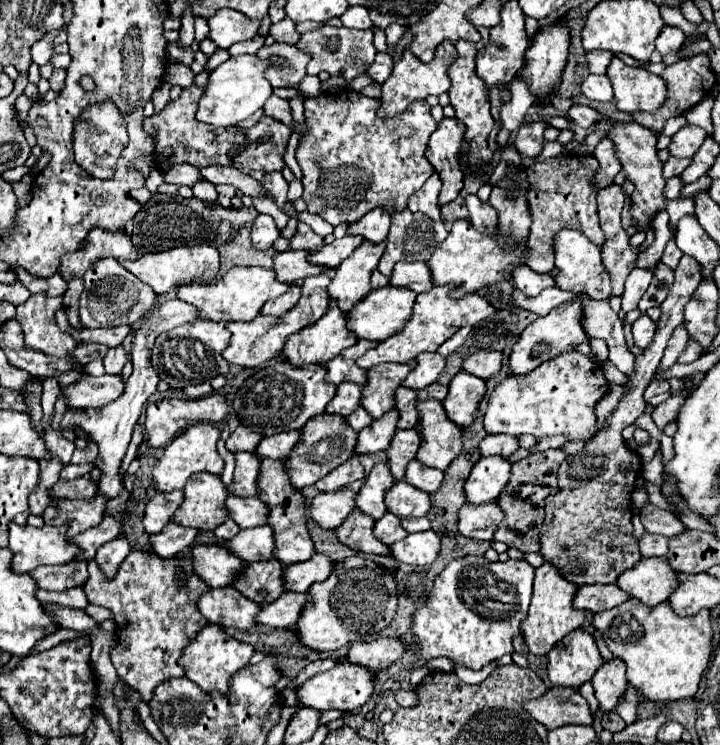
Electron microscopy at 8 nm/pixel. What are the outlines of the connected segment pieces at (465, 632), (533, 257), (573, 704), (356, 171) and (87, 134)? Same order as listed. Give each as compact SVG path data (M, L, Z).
M467 555L467 557L453 559L453 561L435 577L435 585L433 585L433 591L431 591L431 595L429 595L429 601L427 601L425 605L421 605L421 607L415 611L415 615L413 615L413 627L411 627L411 631L413 631L413 639L415 639L413 645L415 645L415 649L417 649L417 655L419 655L421 659L425 659L425 661L435 659L435 657L447 657L447 659L451 659L453 663L465 665L465 667L469 667L469 669L483 669L483 667L489 665L491 661L497 661L501 655L513 653L511 641L513 641L515 635L521 633L521 631L519 631L519 625L521 625L521 621L527 617L527 609L529 609L529 601L531 601L533 571L535 571L535 569L533 569L525 559L519 559L519 561L509 559L509 561L505 561L505 563L501 563L501 561L487 561L485 557L475 557L475 555Z
M561 153L557 157L545 159L541 163L535 163L527 169L529 177L529 193L527 193L527 205L531 211L531 233L527 237L527 259L525 265L537 273L549 273L553 265L553 235L561 229L577 229L581 233L587 233L587 239L595 245L603 245L605 235L599 227L597 217L597 189L591 185L593 173L597 171L599 163L593 159L593 155L573 155L573 153Z
M551 687L543 697L533 701L523 701L525 711L545 725L547 729L557 729L571 723L593 725L589 703L575 689Z
M353 89L305 99L305 125L295 127L301 135L295 157L303 171L303 199L309 213L327 219L333 227L339 223L355 223L375 207L381 207L387 213L403 211L409 197L421 189L433 173L433 167L425 159L425 149L431 133L437 129L437 123L431 117L431 107L427 101L415 101L409 109L405 109L405 113L401 113L401 117L393 119L379 119L377 109L379 99L369 99Z
M109 100L97 105L89 105L89 109L85 109L81 117L77 117L77 125L73 131L73 155L75 155L75 163L81 165L91 177L109 179L115 173L115 163L119 159L119 153L128 141L127 133L122 133L122 121L120 110Z

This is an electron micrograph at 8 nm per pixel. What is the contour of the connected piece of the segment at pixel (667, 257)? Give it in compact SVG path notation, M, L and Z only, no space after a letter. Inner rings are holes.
M669 239L669 241L667 241L667 247L665 247L665 253L663 253L663 257L661 257L661 263L667 265L669 269L675 269L677 263L679 263L679 259L681 259L681 255L683 255L683 253L677 249L675 241Z

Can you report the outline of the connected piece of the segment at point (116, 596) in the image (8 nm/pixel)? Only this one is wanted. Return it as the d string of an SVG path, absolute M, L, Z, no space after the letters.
M133 551L119 565L115 579L105 579L95 561L89 561L89 581L85 583L89 603L113 611L117 623L117 645L111 651L111 661L119 679L141 693L141 701L153 697L153 689L173 677L183 677L185 671L177 665L185 645L197 637L207 625L197 609L197 599L209 589L195 573L193 561L161 559L155 553Z

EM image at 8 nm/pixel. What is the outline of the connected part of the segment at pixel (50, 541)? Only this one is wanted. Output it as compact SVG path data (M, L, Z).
M9 525L9 549L13 553L11 569L29 573L39 565L63 565L71 561L79 549L65 537L67 525L61 527L29 527Z

